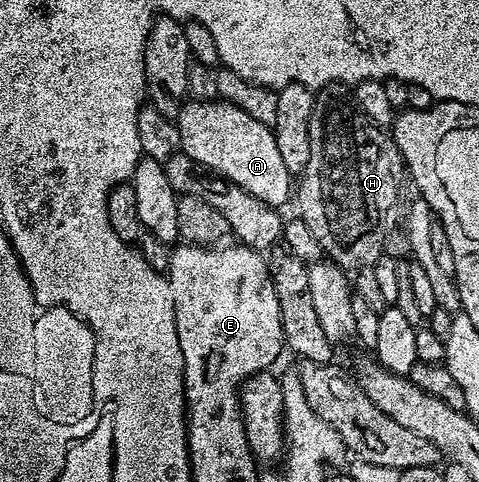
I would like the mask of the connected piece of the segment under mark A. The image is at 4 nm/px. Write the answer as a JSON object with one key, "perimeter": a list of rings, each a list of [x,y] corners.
{"perimeter":[[[212,98],[212,100],[188,99],[179,109],[177,117],[179,129],[179,147],[182,155],[188,156],[200,169],[216,176],[222,176],[230,184],[241,186],[253,198],[261,198],[270,208],[282,209],[282,204],[293,196],[293,174],[285,170],[285,162],[281,162],[281,154],[277,151],[277,138],[274,131],[266,128],[257,118],[245,114],[241,106],[233,106],[227,100]]]}

